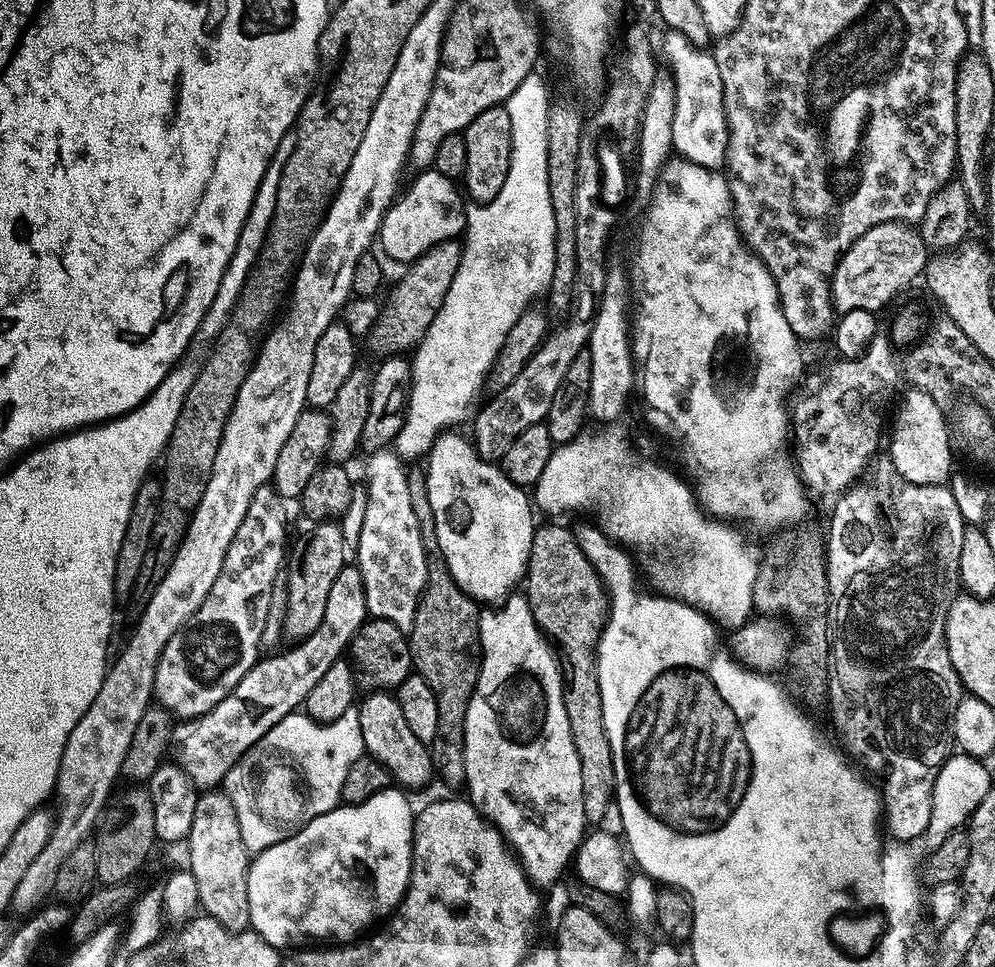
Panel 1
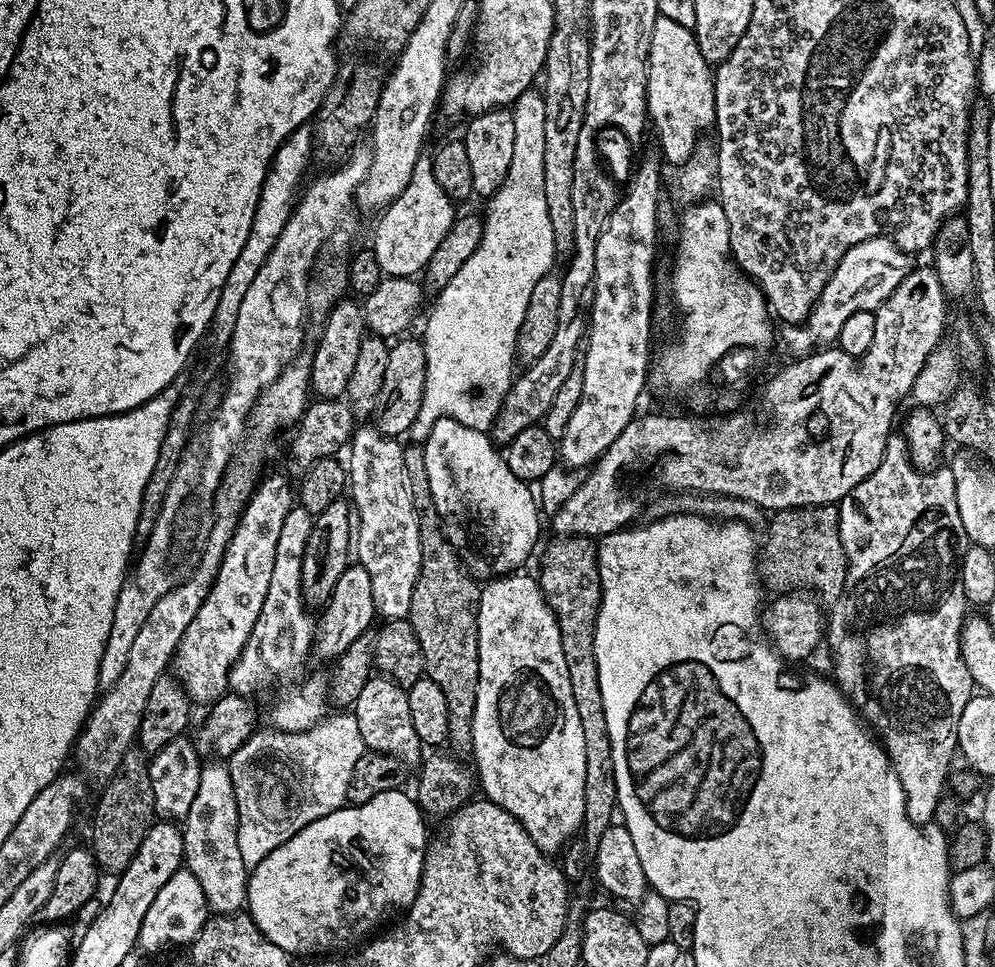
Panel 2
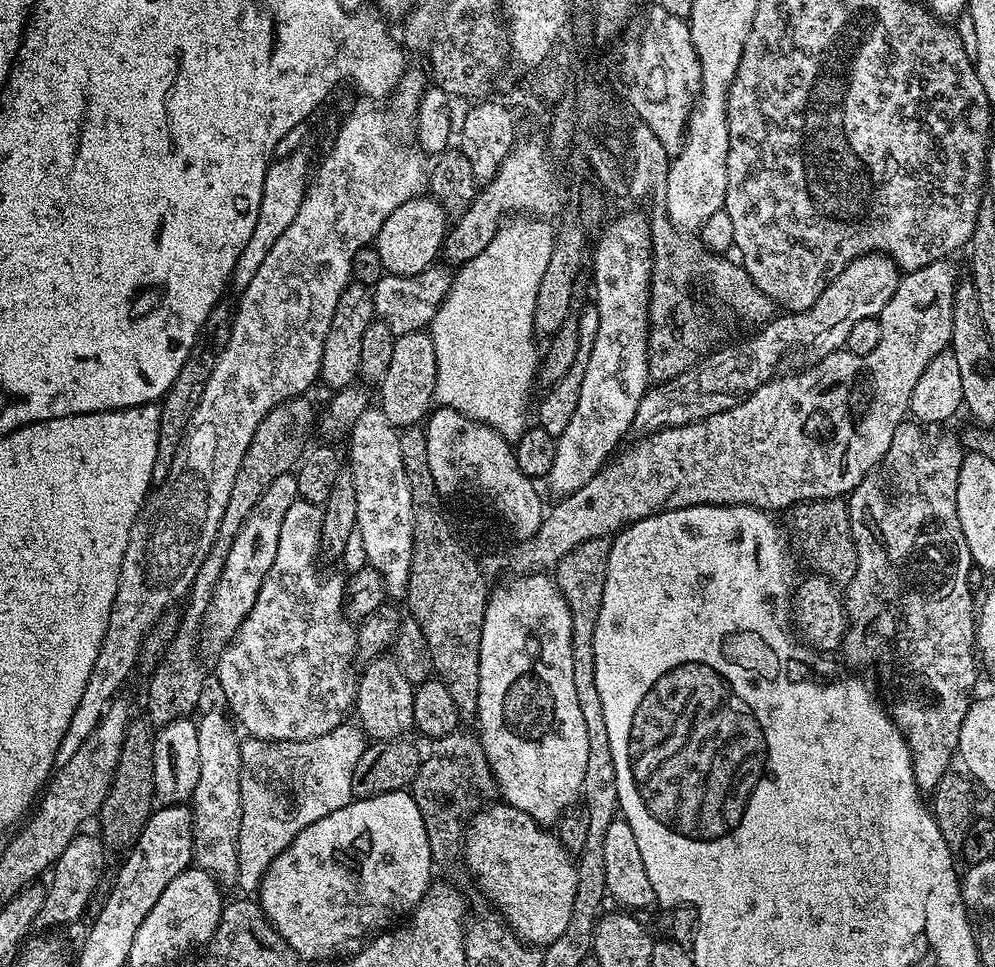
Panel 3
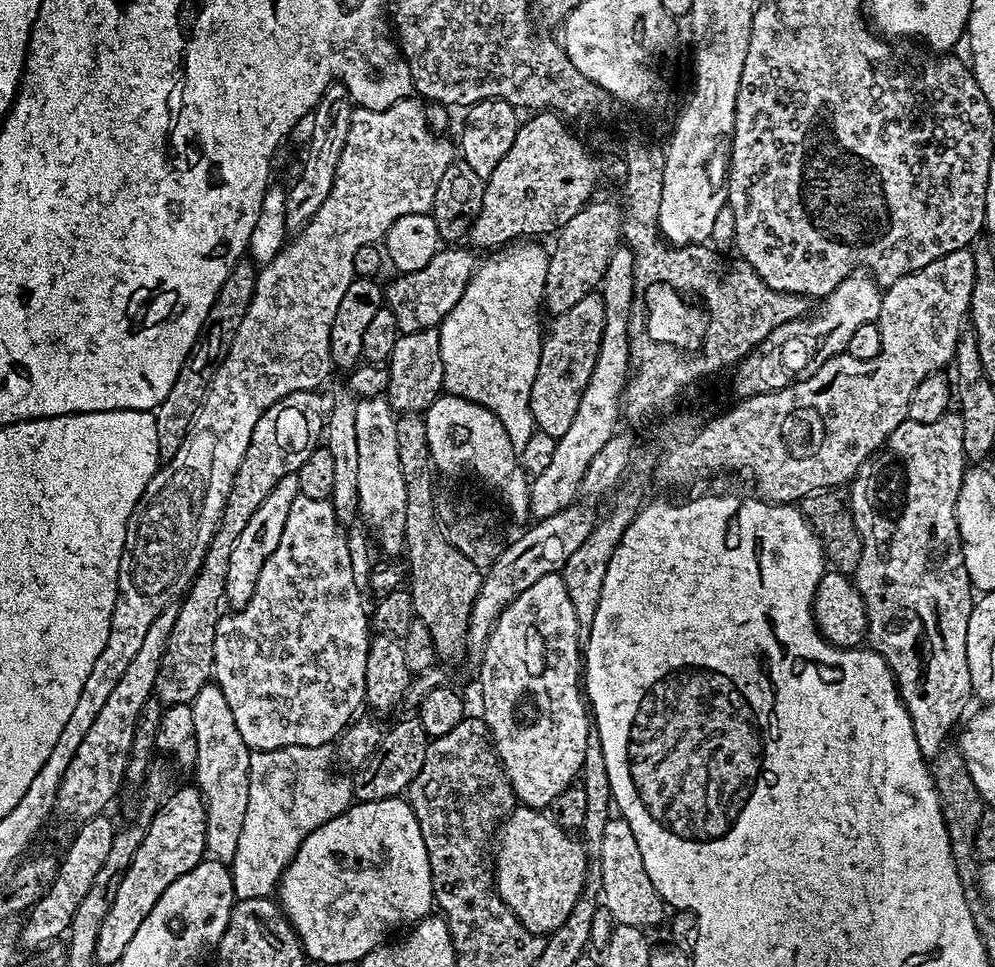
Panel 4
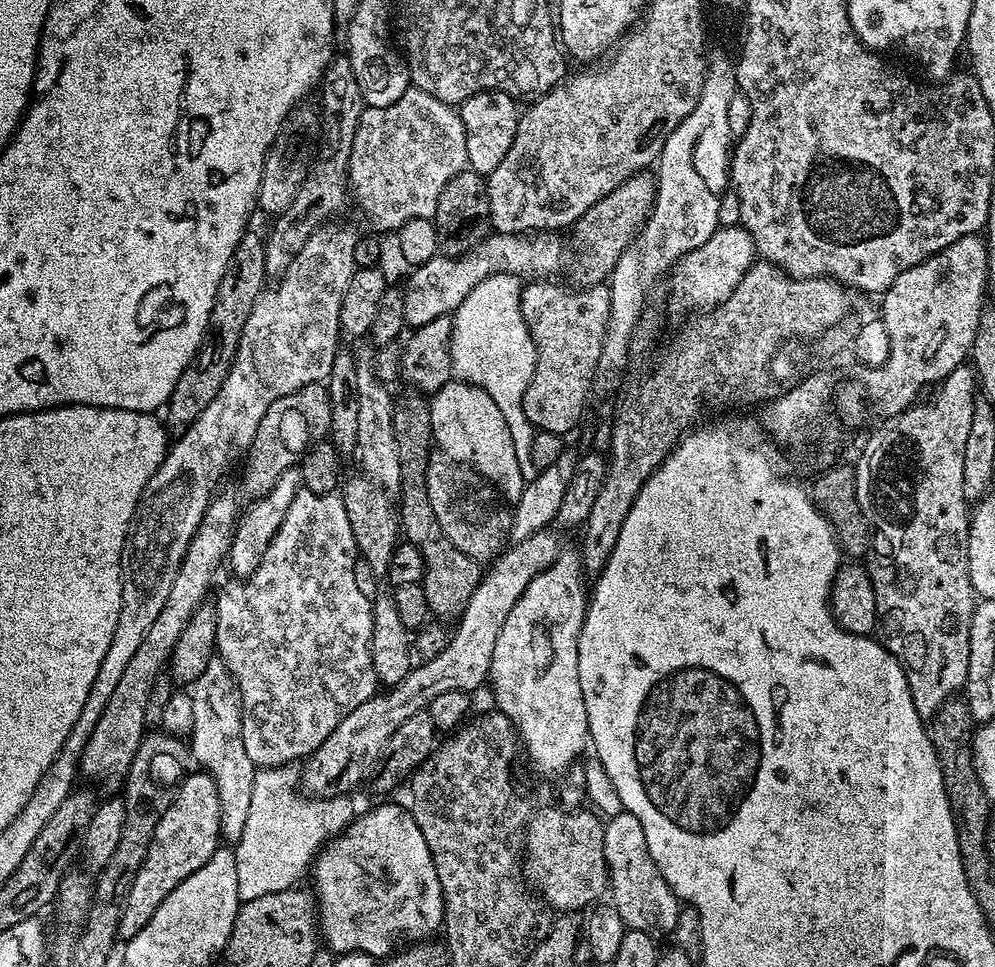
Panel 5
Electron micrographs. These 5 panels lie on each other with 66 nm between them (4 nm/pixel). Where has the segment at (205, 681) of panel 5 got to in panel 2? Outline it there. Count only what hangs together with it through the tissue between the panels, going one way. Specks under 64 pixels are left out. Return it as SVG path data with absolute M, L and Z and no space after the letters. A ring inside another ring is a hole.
M216 762L220 764L208 764L205 763L201 770L201 781L198 782L198 792L194 797L194 802L191 803L189 814L182 821L182 831L184 834L184 864L187 871L194 874L194 878L198 878L198 882L202 885L202 894L206 894L206 902L209 909L213 913L222 916L235 916L241 911L248 903L248 874L249 868L242 862L242 854L238 851L238 826L240 825L240 819L238 818L238 802L234 798L234 782L230 778L228 773L228 765L224 762Z

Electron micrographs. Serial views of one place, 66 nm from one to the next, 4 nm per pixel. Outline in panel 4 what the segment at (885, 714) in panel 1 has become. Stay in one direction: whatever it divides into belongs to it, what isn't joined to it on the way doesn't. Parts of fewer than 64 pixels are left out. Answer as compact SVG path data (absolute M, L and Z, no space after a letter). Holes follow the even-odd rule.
M949 410L936 422L916 422L910 419L903 420L884 442L884 447L866 461L856 473L856 479L851 481L850 503L854 514L854 526L858 526L860 537L864 543L862 558L858 570L854 573L856 588L864 596L864 605L868 615L867 643L872 651L885 660L890 670L896 676L896 686L900 689L900 701L912 719L914 734L918 738L918 746L926 758L937 756L949 743L948 735L956 723L961 723L960 715L964 712L968 700L973 699L972 683L970 682L970 666L966 662L966 626L970 622L970 614L974 603L974 587L969 578L966 566L963 564L963 542L959 536L958 518L955 514L956 499L959 488L962 486L963 476L966 471L966 459L963 452L963 418L959 411Z

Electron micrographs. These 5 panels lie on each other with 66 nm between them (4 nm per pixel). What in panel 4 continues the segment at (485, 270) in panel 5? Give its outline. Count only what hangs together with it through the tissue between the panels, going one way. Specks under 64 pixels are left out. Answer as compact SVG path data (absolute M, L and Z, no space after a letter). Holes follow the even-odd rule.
M444 246L433 254L430 262L420 270L397 275L397 280L386 288L386 306L394 310L401 333L427 328L439 328L440 323L458 306L458 298L466 290L473 272L478 267L477 253L468 246Z

